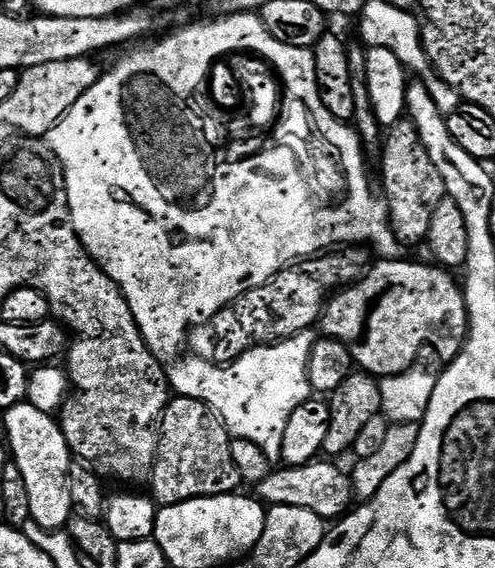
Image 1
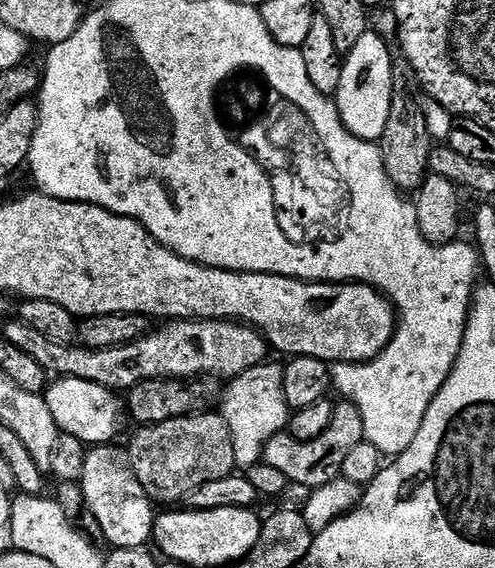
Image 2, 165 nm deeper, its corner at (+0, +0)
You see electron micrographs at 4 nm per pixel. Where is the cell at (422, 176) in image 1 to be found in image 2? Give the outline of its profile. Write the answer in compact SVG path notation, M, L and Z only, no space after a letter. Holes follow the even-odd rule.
M400 58L395 61L392 83L394 87L390 102L390 118L386 121L386 130L380 136L378 147L390 182L394 182L394 186L399 188L401 193L412 194L424 185L424 180L430 174L428 159L432 153L434 141L426 126L422 96L407 60ZM416 88L418 93L416 93Z

